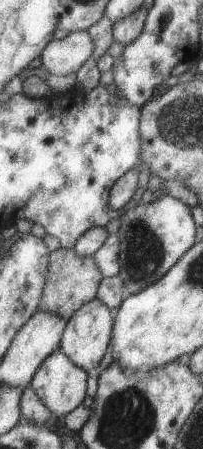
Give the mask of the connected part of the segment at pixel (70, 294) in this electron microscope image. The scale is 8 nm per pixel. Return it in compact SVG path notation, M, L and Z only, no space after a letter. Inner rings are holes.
M60 247L49 253L47 261L48 273L46 273L37 310L48 311L52 315L60 315L66 321L76 312L79 306L95 299L98 285L103 278L91 256L78 257L73 249Z

